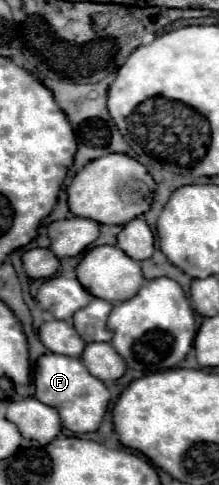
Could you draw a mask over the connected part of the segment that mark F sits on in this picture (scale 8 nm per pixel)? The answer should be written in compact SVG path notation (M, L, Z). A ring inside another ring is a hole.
M43 354L35 366L35 398L59 412L65 428L75 434L95 432L105 416L109 404L109 390L101 380L95 380L81 362L81 358L69 358L59 354Z

